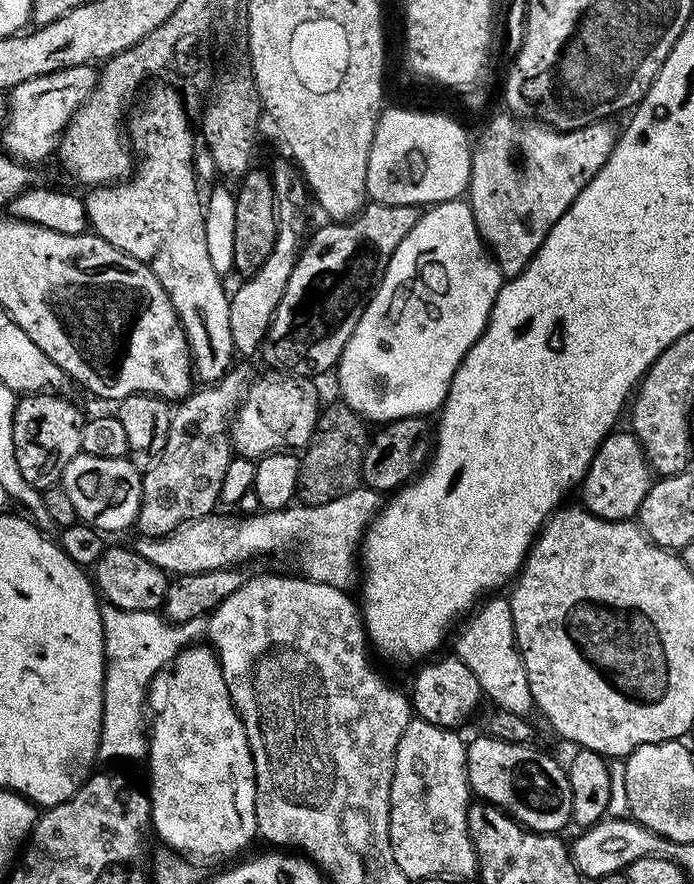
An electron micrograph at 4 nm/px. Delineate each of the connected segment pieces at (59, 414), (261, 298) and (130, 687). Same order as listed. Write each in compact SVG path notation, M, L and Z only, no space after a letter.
M51 391L24 394L17 399L16 409L14 410L15 457L22 472L22 478L30 486L39 490L59 485L68 463L75 456L81 455L82 430L80 428L84 425L85 417L83 415L80 416L79 410L66 397L60 395L64 394L53 394Z
M278 160L272 168L270 167L273 197L277 209L277 230L273 252L263 266L255 274L247 277L242 282L244 284L238 287L236 292L234 290L229 297L231 340L233 349L239 355L240 353L255 355L259 351L260 343L272 321L273 312L277 309L282 294L285 293L286 282L289 281L299 256L300 234L304 226L302 206L306 194L295 167L289 161L286 162Z
M104 604L101 607L100 618L104 631L104 693L102 694L102 726L98 742L98 757L108 764L132 764L135 760L143 761L148 754L149 733L146 731L146 705L148 688L152 685L152 680L172 663L172 659L183 648L189 647L195 641L192 639L199 632L201 635L202 628L196 622L186 624L165 622L159 611L131 612L118 610L113 604Z

